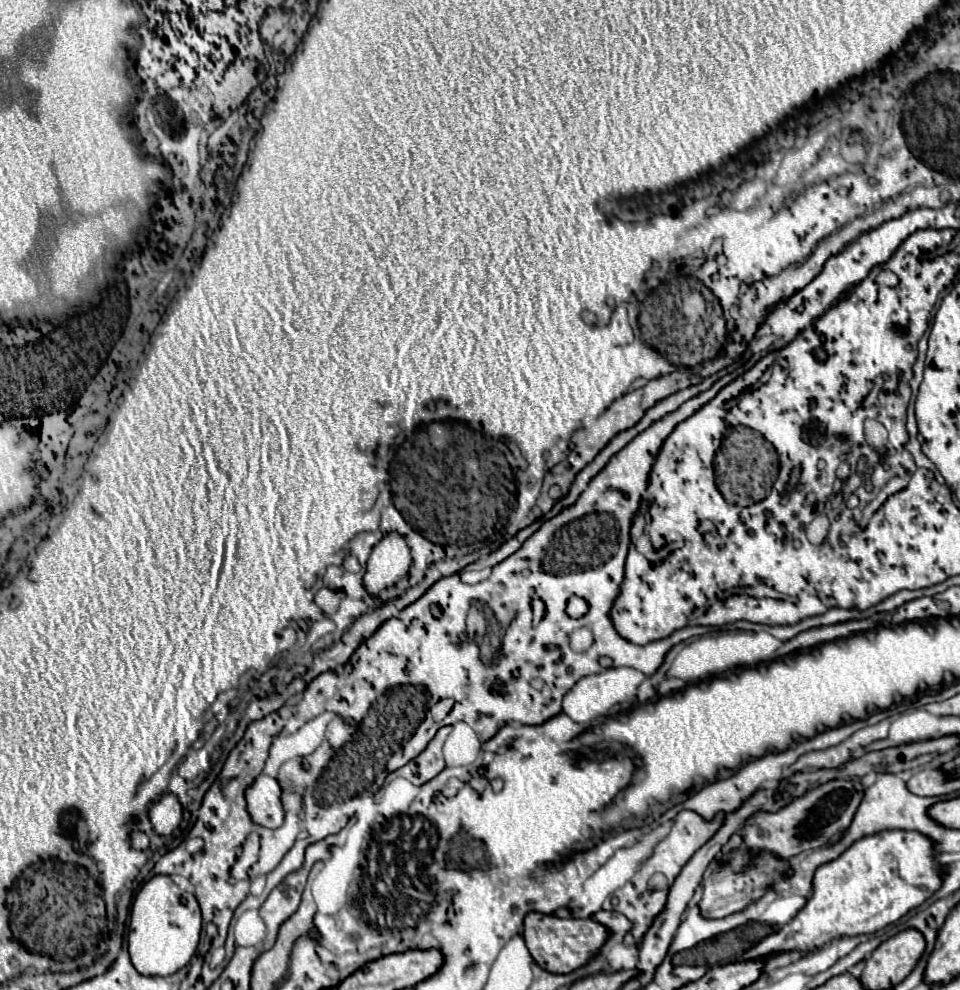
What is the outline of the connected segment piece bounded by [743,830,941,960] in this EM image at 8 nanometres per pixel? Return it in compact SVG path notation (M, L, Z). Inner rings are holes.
M885 830L865 836L839 858L819 866L813 876L813 894L797 916L743 952L743 958L767 960L783 952L813 952L839 936L877 932L897 922L911 908L921 906L939 886L941 868L935 864L929 838L907 830Z

